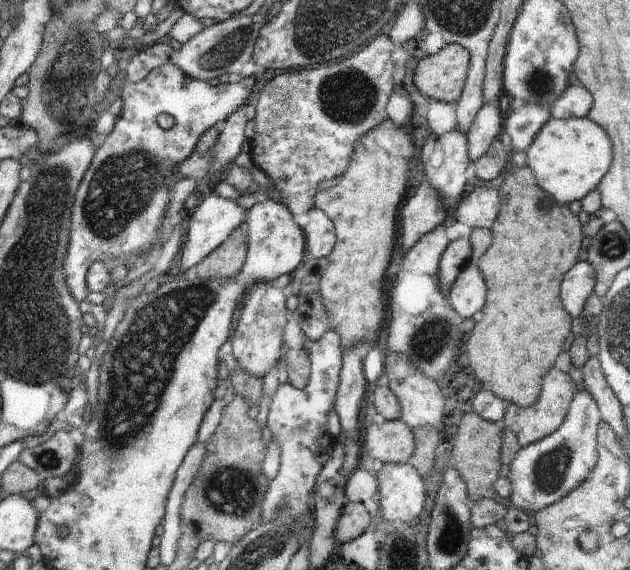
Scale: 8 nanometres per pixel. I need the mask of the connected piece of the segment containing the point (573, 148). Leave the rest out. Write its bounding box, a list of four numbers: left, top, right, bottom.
[526,116,611,205]

